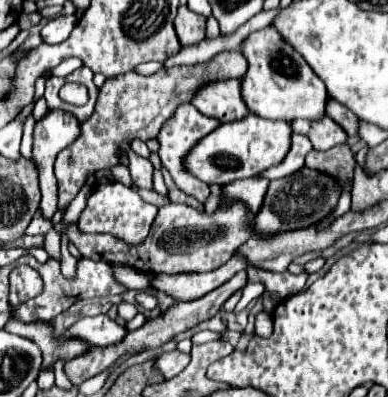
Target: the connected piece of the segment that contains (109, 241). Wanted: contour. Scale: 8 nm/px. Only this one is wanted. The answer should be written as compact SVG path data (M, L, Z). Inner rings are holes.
M231 201L221 203L215 213L199 211L183 203L171 203L159 209L157 219L153 221L153 231L141 247L125 247L117 243L113 235L81 235L77 225L69 227L69 241L79 249L85 259L101 259L109 265L127 265L147 275L177 275L177 273L203 273L213 271L227 263L233 253L249 239L251 235L251 215L243 203Z

